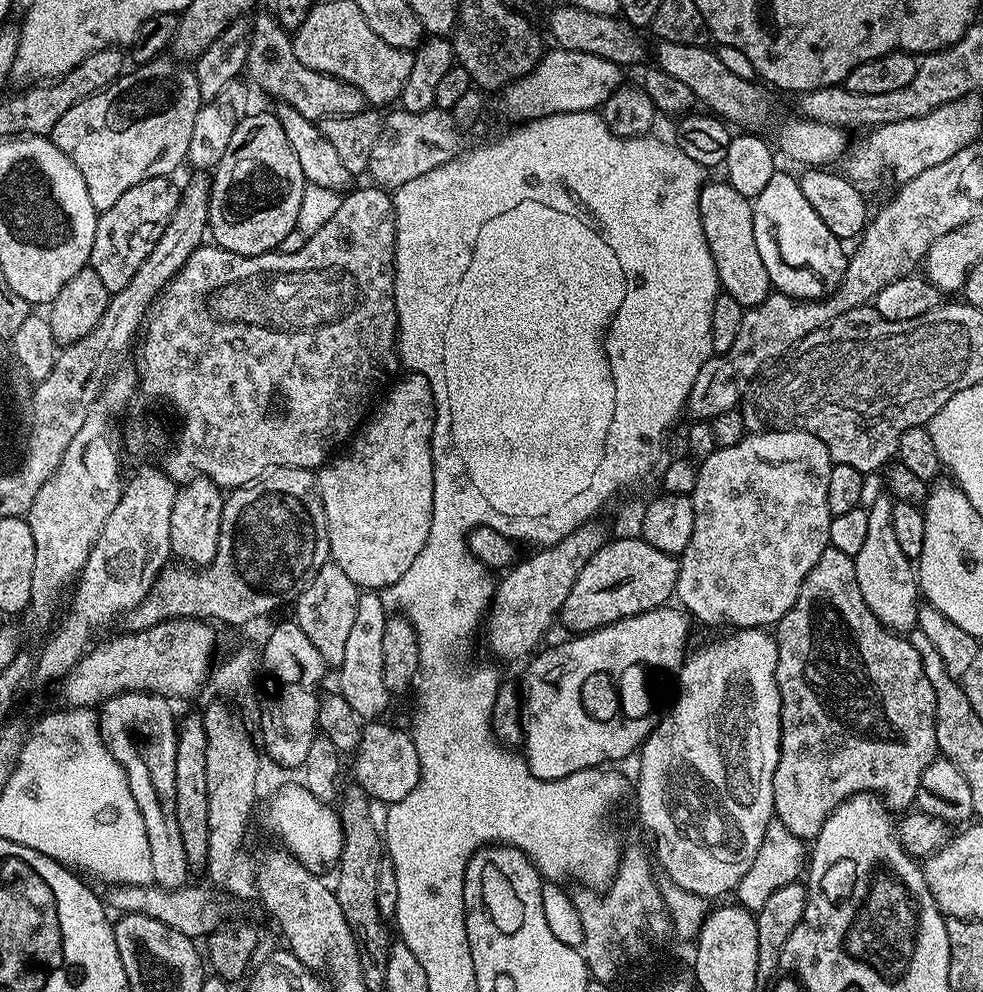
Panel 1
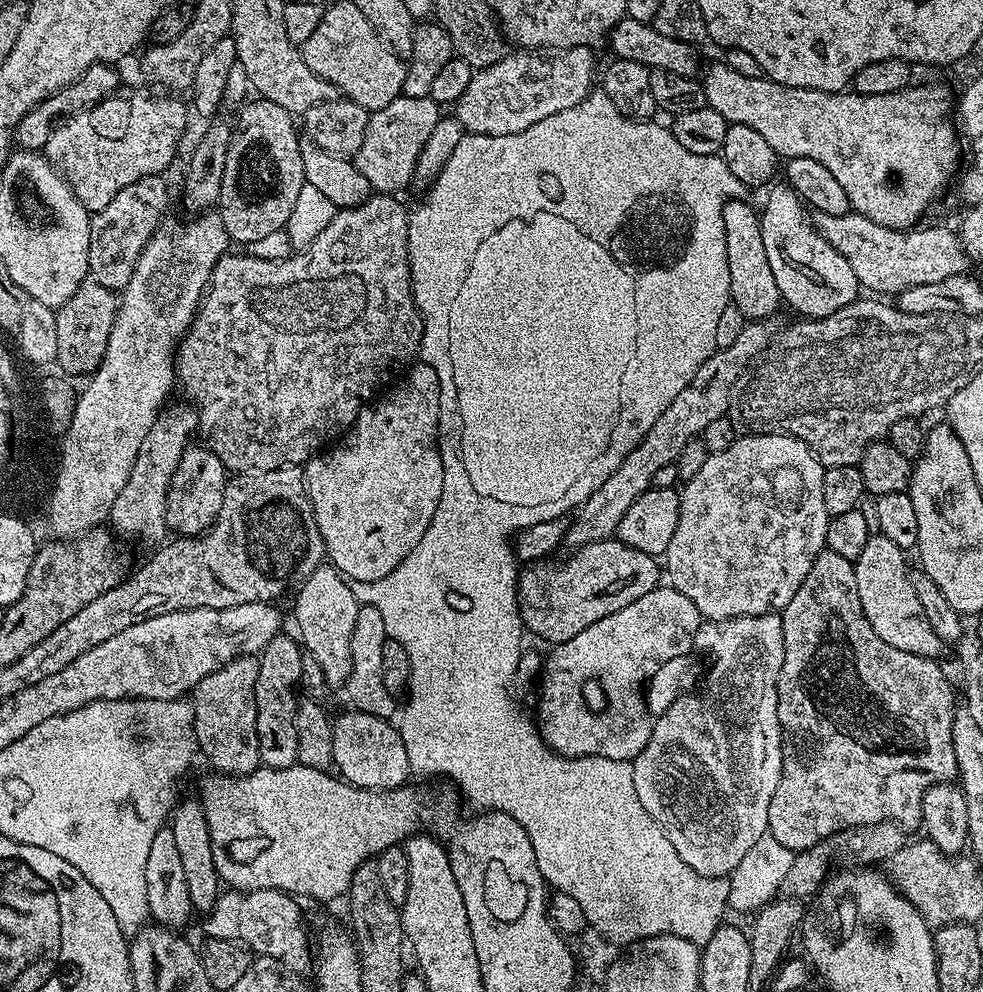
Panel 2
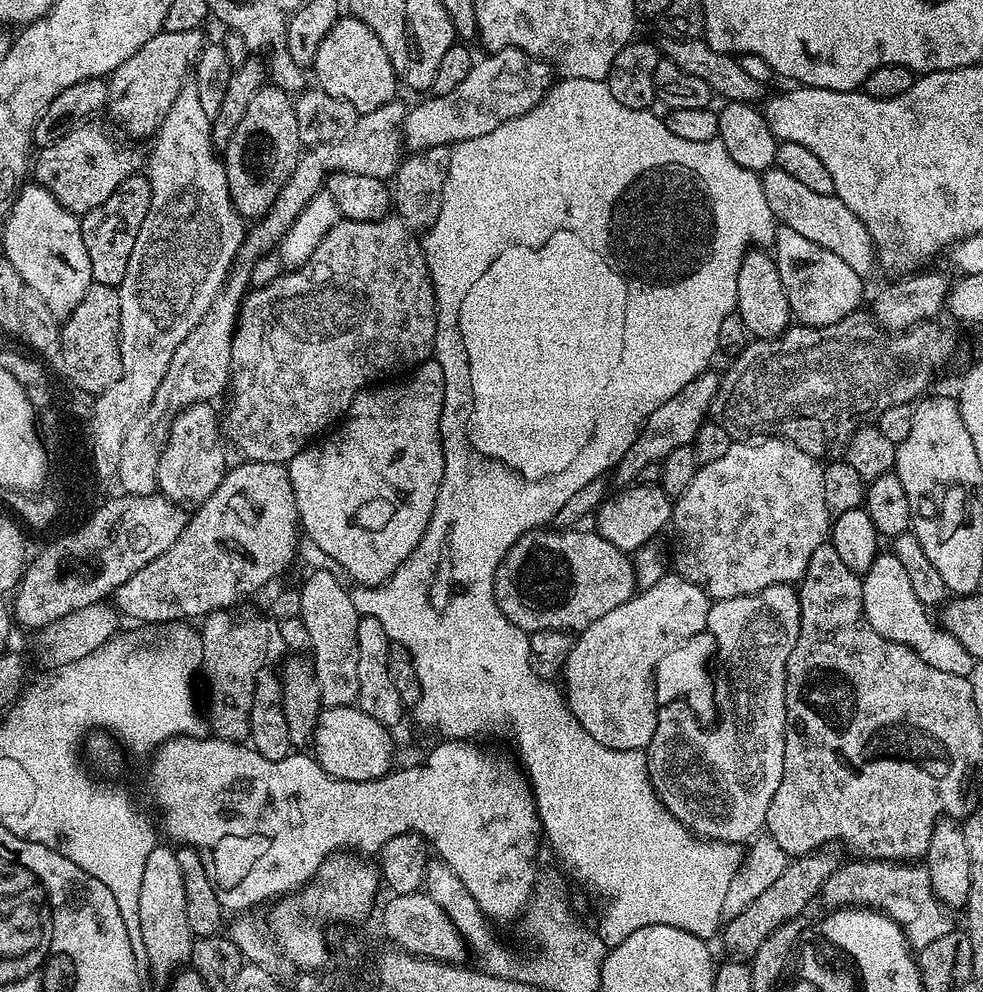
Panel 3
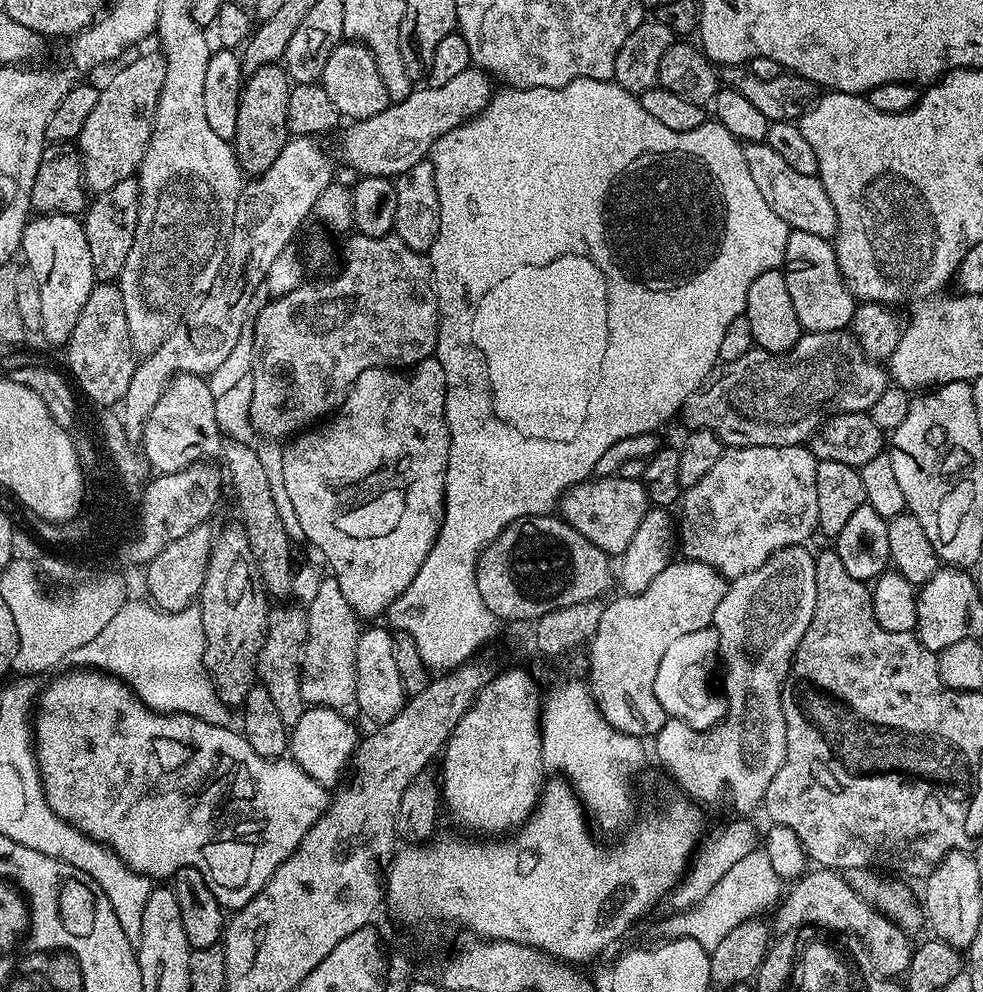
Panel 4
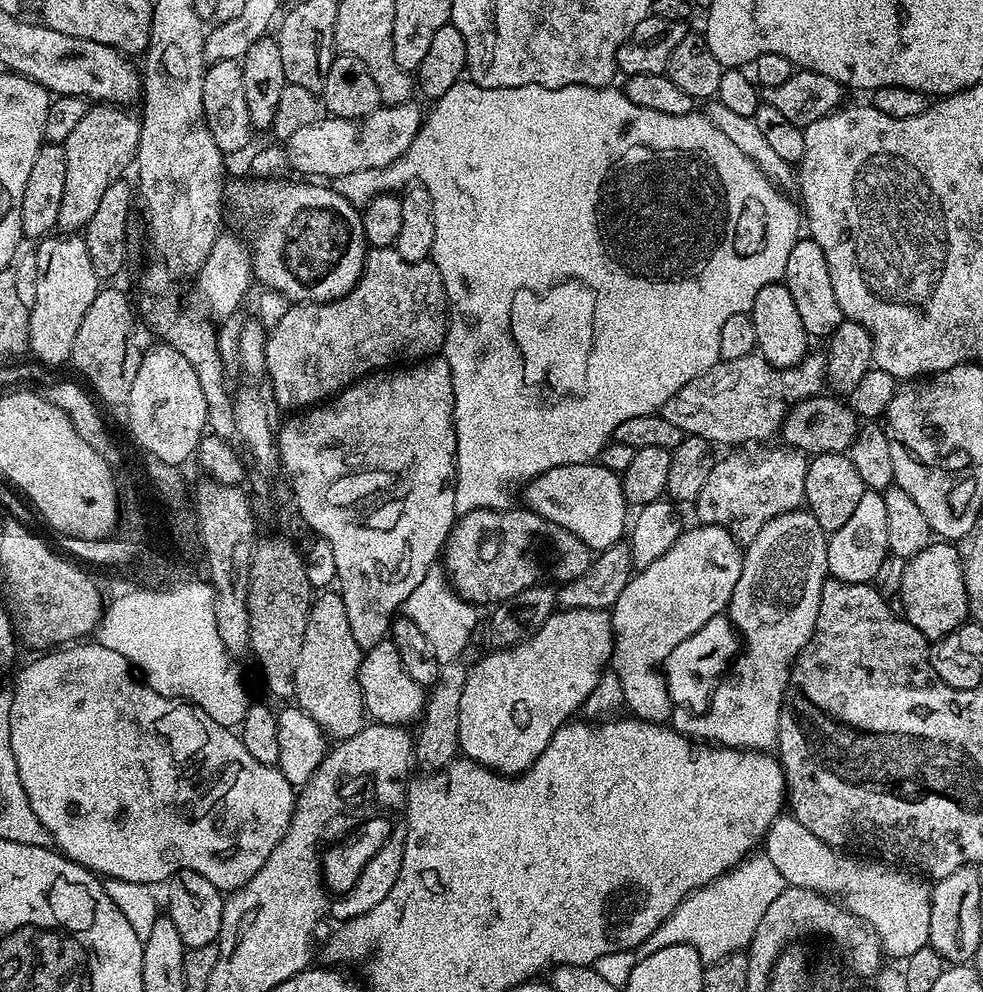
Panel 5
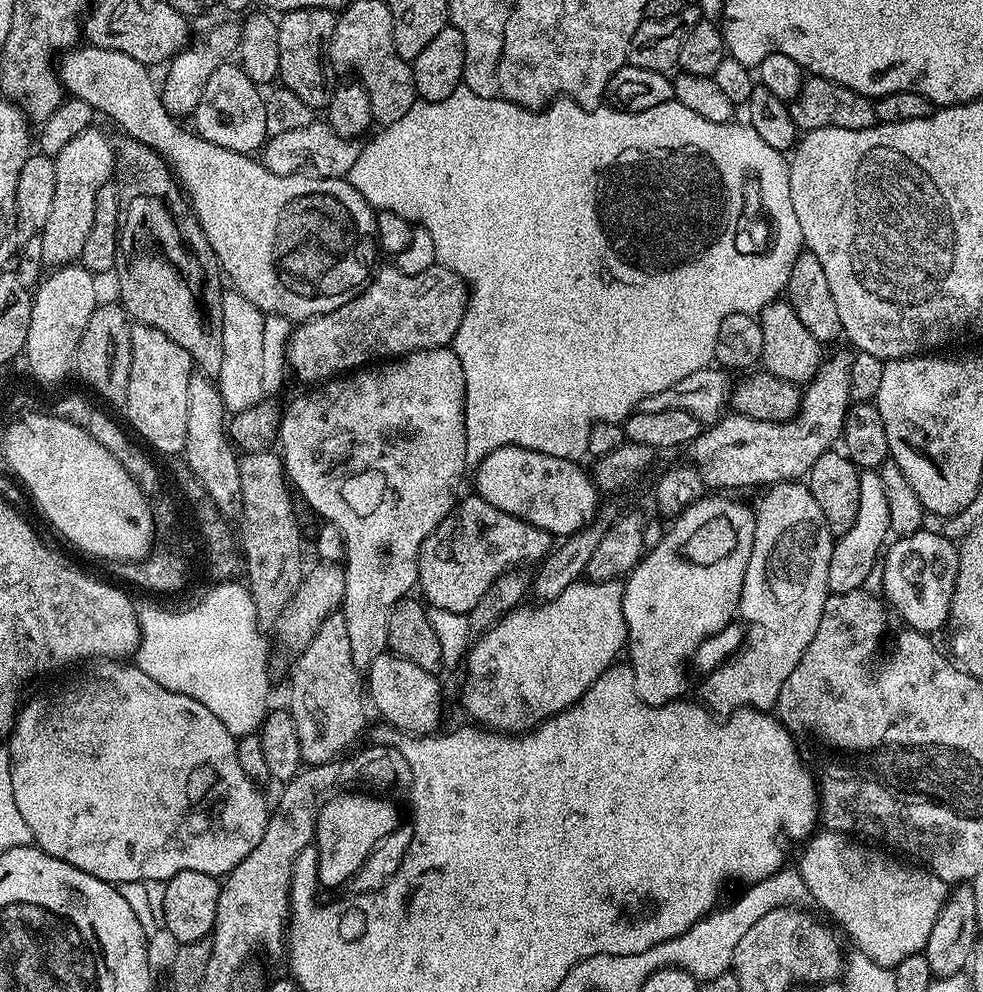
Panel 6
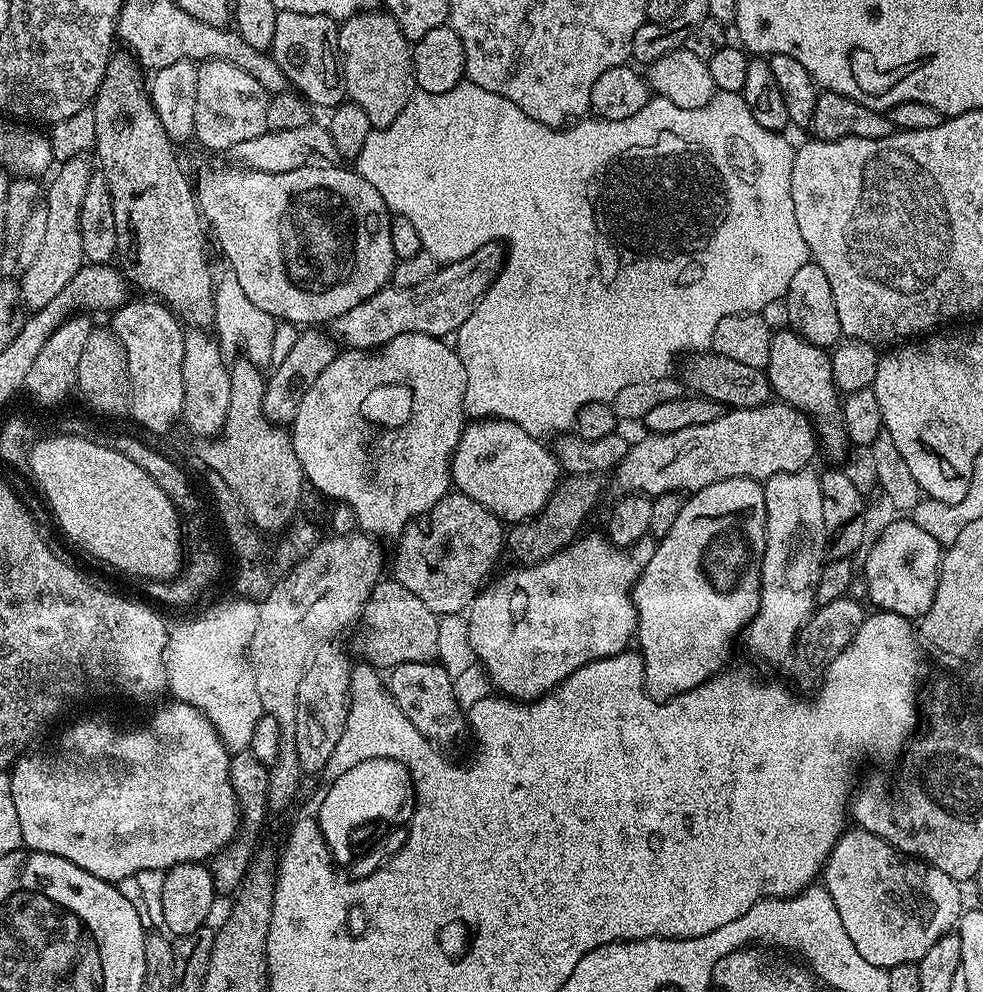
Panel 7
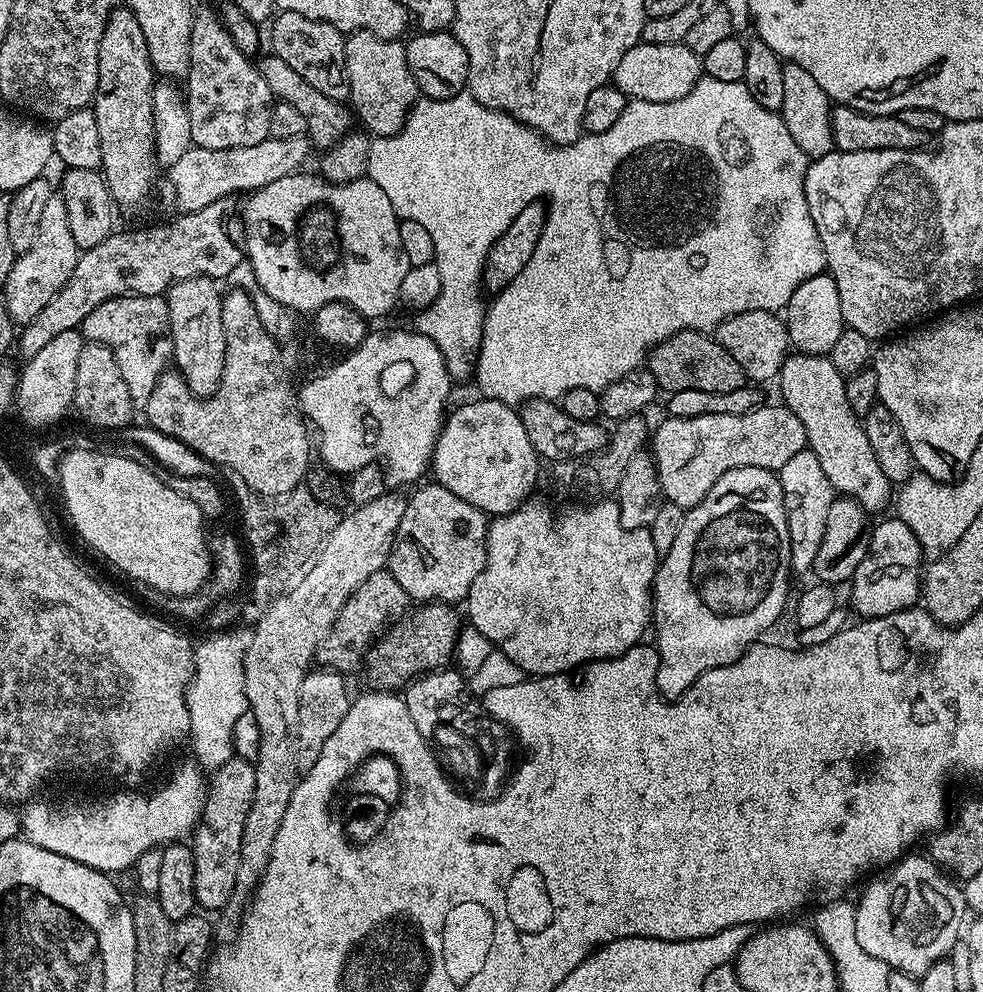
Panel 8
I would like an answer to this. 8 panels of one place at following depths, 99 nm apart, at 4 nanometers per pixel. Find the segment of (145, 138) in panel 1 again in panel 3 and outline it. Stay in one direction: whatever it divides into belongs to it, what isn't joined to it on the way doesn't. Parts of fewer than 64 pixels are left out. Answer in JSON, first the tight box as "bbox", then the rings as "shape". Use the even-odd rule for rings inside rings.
{"bbox":[34,122,142,218],"shape":[[[88,122],[79,125],[58,138],[58,142],[39,149],[34,156],[35,183],[50,190],[61,206],[78,218],[94,210],[94,206],[102,206],[128,176],[137,175],[142,168],[142,152],[140,156],[138,149],[111,140],[102,129],[92,126]]]}

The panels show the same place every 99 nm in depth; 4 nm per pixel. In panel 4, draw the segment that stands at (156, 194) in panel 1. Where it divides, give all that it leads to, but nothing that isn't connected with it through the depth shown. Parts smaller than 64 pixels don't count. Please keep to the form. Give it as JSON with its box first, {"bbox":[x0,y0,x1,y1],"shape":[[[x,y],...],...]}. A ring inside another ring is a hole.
{"bbox":[82,176,140,282],"shape":[[[136,176],[126,178],[110,190],[99,193],[96,200],[87,205],[82,216],[86,246],[90,246],[90,262],[94,266],[97,281],[116,282],[126,266],[126,254],[134,246],[134,230],[138,226],[138,206],[140,205],[140,181]]]}

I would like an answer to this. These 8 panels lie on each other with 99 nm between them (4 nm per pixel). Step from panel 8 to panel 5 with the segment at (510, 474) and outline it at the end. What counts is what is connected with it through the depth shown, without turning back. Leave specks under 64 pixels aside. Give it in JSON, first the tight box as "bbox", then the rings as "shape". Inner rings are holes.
{"bbox":[522,462,630,553],"shape":[[[599,462],[551,468],[527,481],[522,491],[523,503],[531,512],[546,518],[546,522],[554,522],[554,526],[562,526],[562,530],[570,530],[570,534],[582,538],[593,553],[602,553],[625,539],[624,527],[628,524],[630,505],[624,496],[620,476]]]}

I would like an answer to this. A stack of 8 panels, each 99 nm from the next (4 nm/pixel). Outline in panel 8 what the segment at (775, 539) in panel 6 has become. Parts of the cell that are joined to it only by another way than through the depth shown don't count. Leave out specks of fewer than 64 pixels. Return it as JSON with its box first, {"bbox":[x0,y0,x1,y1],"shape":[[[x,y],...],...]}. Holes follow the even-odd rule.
{"bbox":[778,450,834,572],"shape":[[[810,450],[794,454],[786,466],[778,469],[784,505],[786,506],[786,522],[790,530],[790,562],[791,571],[812,572],[814,558],[818,558],[818,546],[822,546],[822,534],[826,534],[826,514],[830,514],[830,506],[834,499],[834,490],[830,486],[830,478],[826,478],[822,470],[822,462]]]}

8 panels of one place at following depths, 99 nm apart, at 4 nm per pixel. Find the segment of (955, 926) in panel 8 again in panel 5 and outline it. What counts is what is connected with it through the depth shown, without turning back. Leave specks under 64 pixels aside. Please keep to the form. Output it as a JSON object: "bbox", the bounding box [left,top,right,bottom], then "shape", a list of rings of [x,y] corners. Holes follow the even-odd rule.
{"bbox":[762,814,932,960],"shape":[[[790,814],[776,817],[763,838],[762,850],[789,887],[812,889],[838,898],[842,895],[843,905],[872,929],[887,957],[905,960],[915,950],[927,947],[932,894],[931,885],[921,875],[833,848]]]}

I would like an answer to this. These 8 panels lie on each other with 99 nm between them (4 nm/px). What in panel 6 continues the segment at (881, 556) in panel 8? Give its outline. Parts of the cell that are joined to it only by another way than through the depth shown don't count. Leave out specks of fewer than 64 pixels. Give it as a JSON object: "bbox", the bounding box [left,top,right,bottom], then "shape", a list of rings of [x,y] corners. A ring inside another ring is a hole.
{"bbox":[882,530,960,634],"shape":[[[921,530],[893,539],[888,557],[883,557],[884,592],[882,596],[890,605],[891,611],[905,620],[907,627],[914,632],[936,634],[943,624],[949,623],[954,598],[954,582],[958,578],[960,553],[957,545],[947,535],[939,531]]]}

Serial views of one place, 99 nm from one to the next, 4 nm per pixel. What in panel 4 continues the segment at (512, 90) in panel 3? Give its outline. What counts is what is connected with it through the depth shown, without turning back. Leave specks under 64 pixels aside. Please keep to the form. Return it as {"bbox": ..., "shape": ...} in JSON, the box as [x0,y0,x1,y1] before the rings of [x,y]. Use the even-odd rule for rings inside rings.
{"bbox":[343,66,494,178],"shape":[[[470,66],[466,70],[462,70],[462,74],[456,75],[451,82],[446,82],[446,86],[438,86],[437,88],[417,87],[406,99],[389,103],[386,110],[382,110],[365,120],[349,123],[347,125],[349,128],[343,129],[343,132],[345,131],[345,162],[360,176],[395,178],[402,175],[406,170],[410,170],[410,166],[414,166],[419,160],[425,159],[431,153],[432,148],[438,142],[438,138],[450,134],[450,130],[462,126],[488,105],[489,100],[494,95],[494,87],[492,88],[491,83],[493,84],[493,81],[488,73],[480,71],[475,66]]]}

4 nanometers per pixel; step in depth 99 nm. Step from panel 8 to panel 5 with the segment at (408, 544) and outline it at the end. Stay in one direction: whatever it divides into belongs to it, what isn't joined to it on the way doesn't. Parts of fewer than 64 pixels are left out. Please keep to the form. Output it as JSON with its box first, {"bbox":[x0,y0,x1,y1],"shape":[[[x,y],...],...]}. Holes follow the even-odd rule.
{"bbox":[442,506,594,606],"shape":[[[509,506],[503,510],[483,508],[465,512],[452,527],[452,532],[444,544],[442,568],[447,575],[450,587],[469,604],[495,606],[502,603],[503,600],[509,600],[511,596],[522,590],[533,588],[545,579],[544,571],[555,560],[556,576],[560,582],[577,580],[592,566],[594,553],[592,549],[585,546],[582,538],[574,538],[574,534],[570,534],[570,530],[562,530],[562,526],[554,526],[554,522],[546,522],[546,518],[534,514],[527,506],[516,507]]]}

